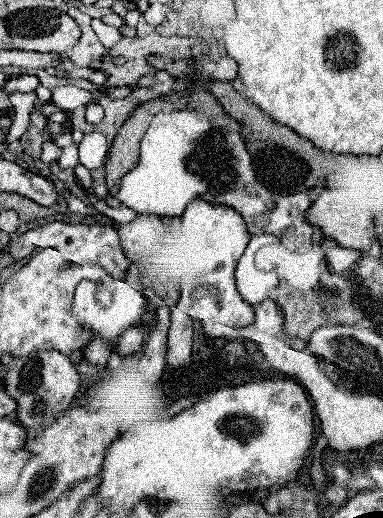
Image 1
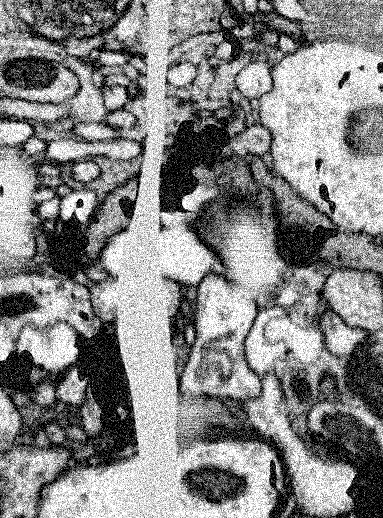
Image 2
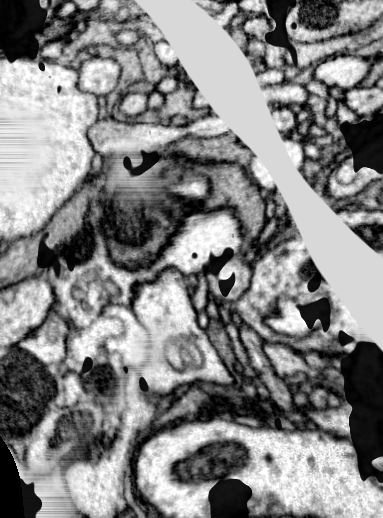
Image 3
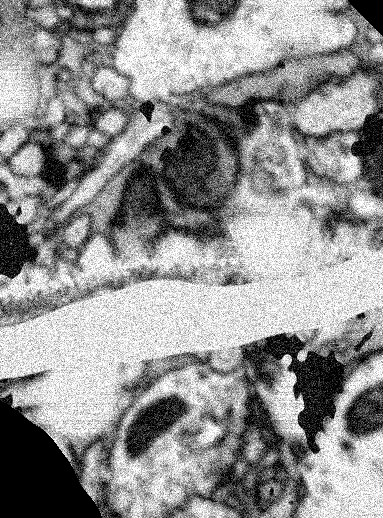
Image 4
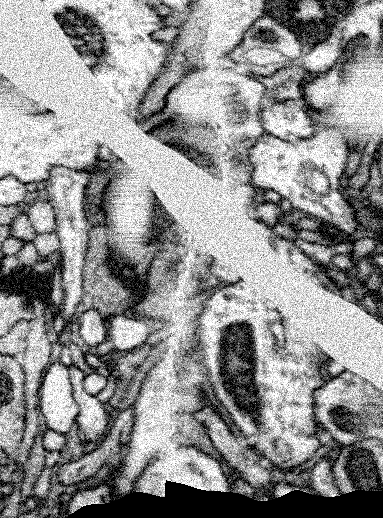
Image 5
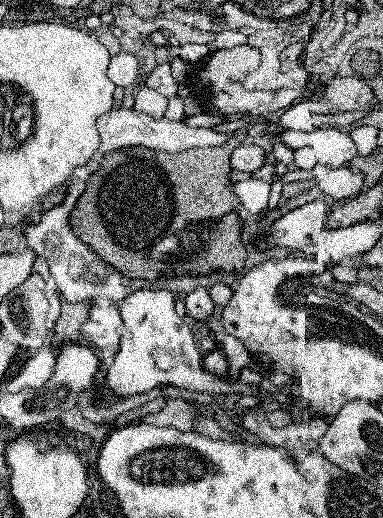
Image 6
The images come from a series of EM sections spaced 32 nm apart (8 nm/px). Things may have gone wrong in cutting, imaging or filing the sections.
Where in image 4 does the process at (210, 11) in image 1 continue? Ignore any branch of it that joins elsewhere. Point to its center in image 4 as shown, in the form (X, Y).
(108, 82)

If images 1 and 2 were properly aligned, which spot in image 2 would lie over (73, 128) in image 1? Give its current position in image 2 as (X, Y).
(58, 182)

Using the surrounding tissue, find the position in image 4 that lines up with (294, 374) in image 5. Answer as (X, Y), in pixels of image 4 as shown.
(190, 469)

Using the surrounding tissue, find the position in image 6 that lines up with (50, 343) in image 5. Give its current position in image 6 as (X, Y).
(266, 113)

